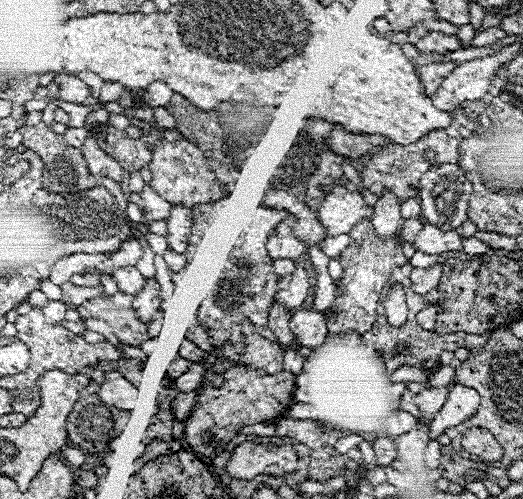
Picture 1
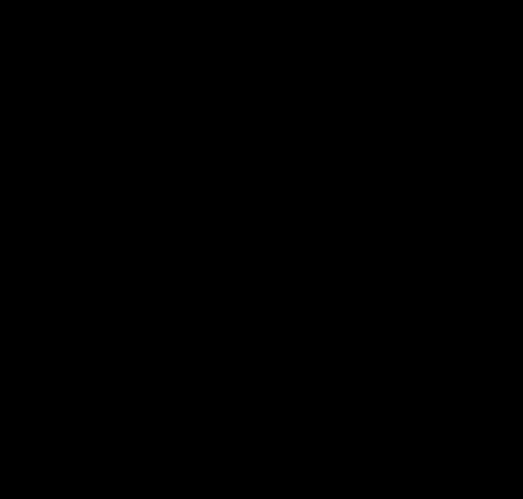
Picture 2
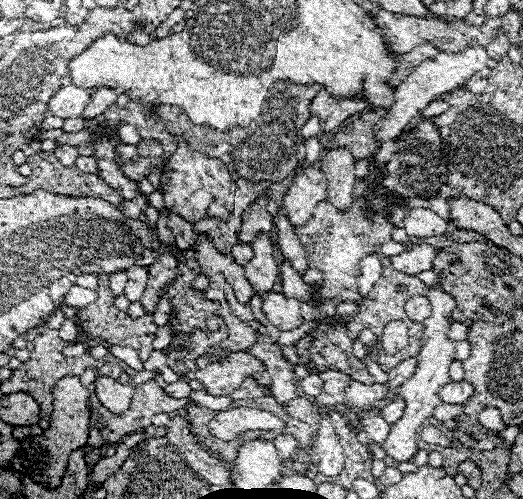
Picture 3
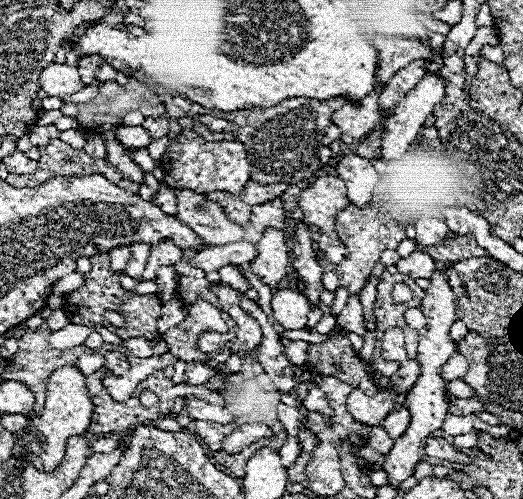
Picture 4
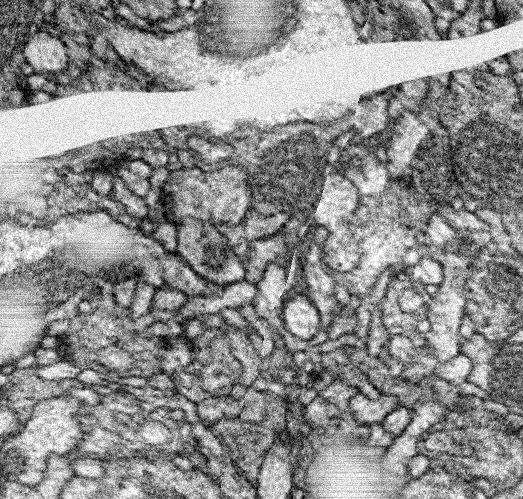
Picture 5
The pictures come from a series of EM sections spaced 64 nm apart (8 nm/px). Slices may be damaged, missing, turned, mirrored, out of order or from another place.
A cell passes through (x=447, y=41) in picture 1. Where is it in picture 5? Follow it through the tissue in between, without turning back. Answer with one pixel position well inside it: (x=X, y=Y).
(x=461, y=4)

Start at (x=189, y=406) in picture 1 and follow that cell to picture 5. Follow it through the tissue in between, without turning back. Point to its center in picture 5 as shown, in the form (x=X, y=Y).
(x=224, y=408)

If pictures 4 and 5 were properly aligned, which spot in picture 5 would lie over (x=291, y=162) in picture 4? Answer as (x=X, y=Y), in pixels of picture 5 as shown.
(x=291, y=192)

